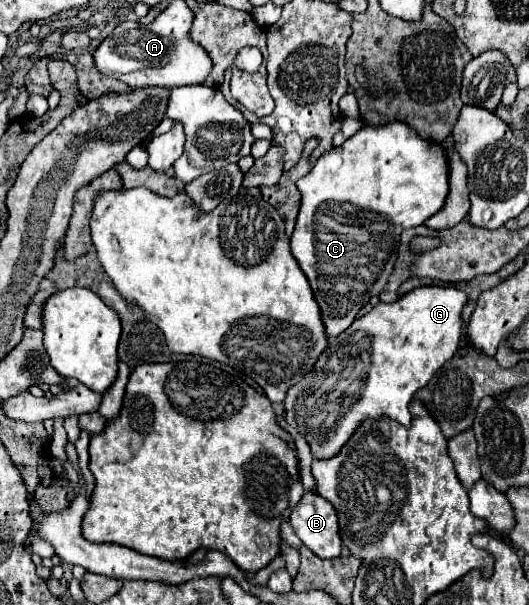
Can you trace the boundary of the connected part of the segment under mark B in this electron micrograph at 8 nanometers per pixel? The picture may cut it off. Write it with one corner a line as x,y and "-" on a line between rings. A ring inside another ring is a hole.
305,492
289,518
295,534
311,552
321,558
341,554
337,512
325,498

